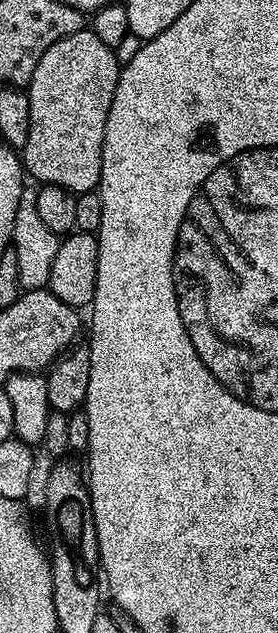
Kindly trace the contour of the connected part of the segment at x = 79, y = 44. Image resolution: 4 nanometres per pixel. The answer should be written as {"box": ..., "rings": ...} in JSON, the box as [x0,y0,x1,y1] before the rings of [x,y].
{"box":[22,28,121,196],"rings":[[[85,28],[58,40],[38,60],[32,78],[26,87],[30,104],[30,128],[22,149],[22,165],[40,184],[58,184],[79,196],[95,191],[100,184],[100,157],[106,132],[106,116],[114,100],[116,85],[120,79],[121,63],[116,63],[117,51],[102,44],[91,29]]]}

